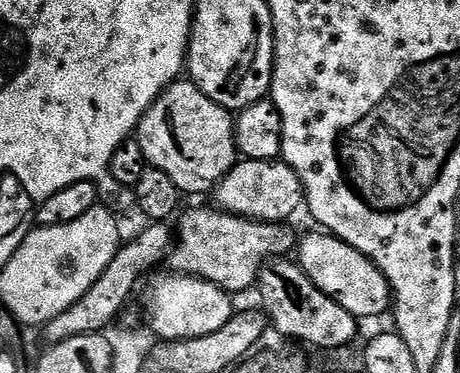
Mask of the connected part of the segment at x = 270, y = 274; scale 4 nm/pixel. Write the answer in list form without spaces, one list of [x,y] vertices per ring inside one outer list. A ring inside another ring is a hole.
[[[287,257],[269,259],[261,267],[257,282],[260,308],[270,321],[272,330],[289,337],[291,341],[303,341],[319,349],[339,349],[347,346],[357,335],[359,321],[337,301],[327,297],[307,277],[300,264]]]

